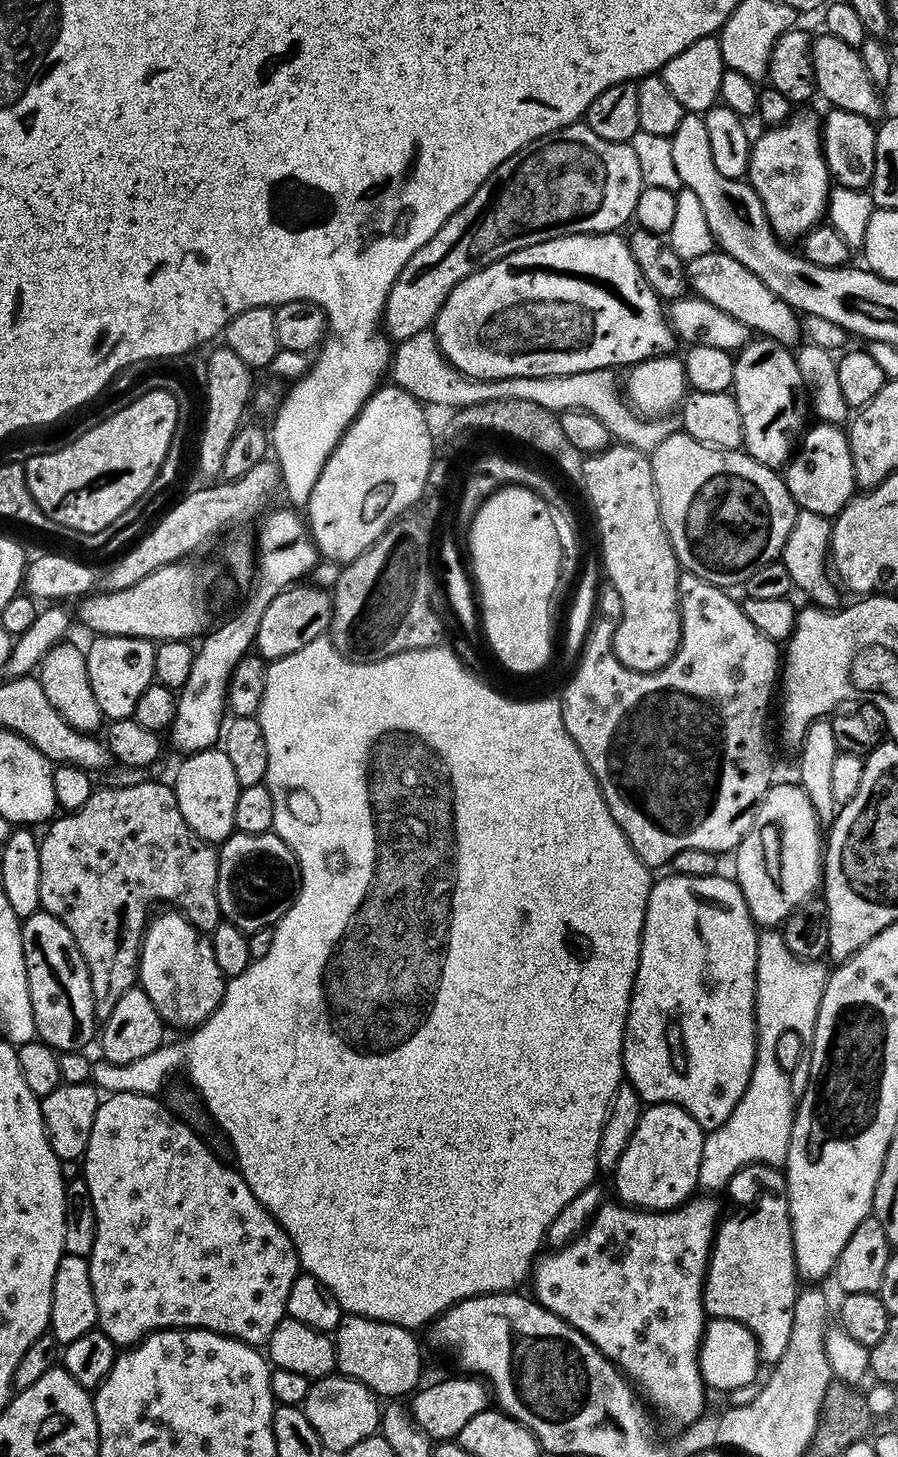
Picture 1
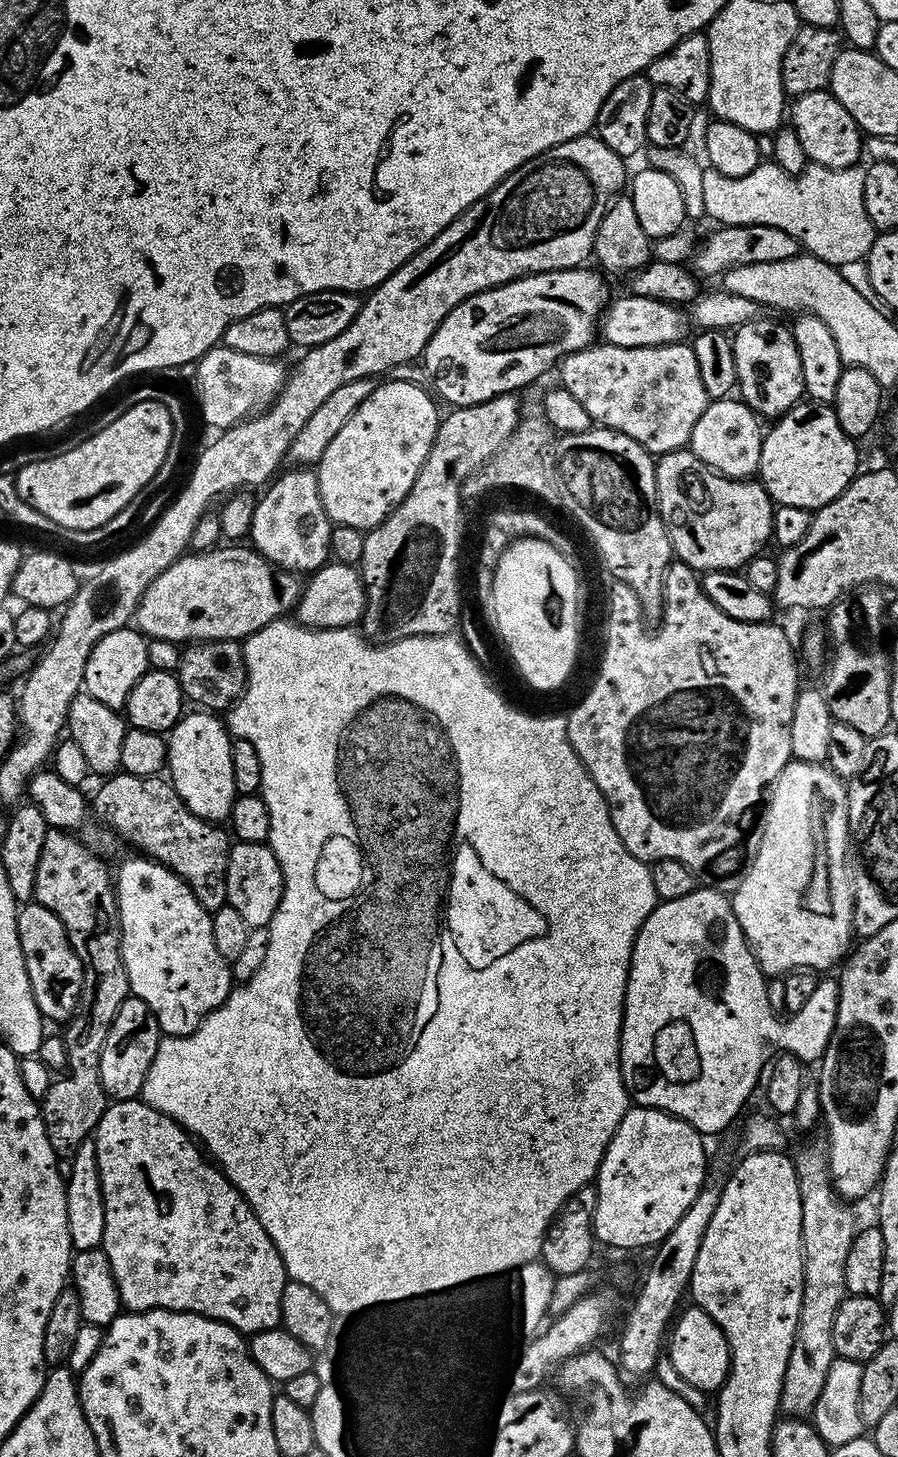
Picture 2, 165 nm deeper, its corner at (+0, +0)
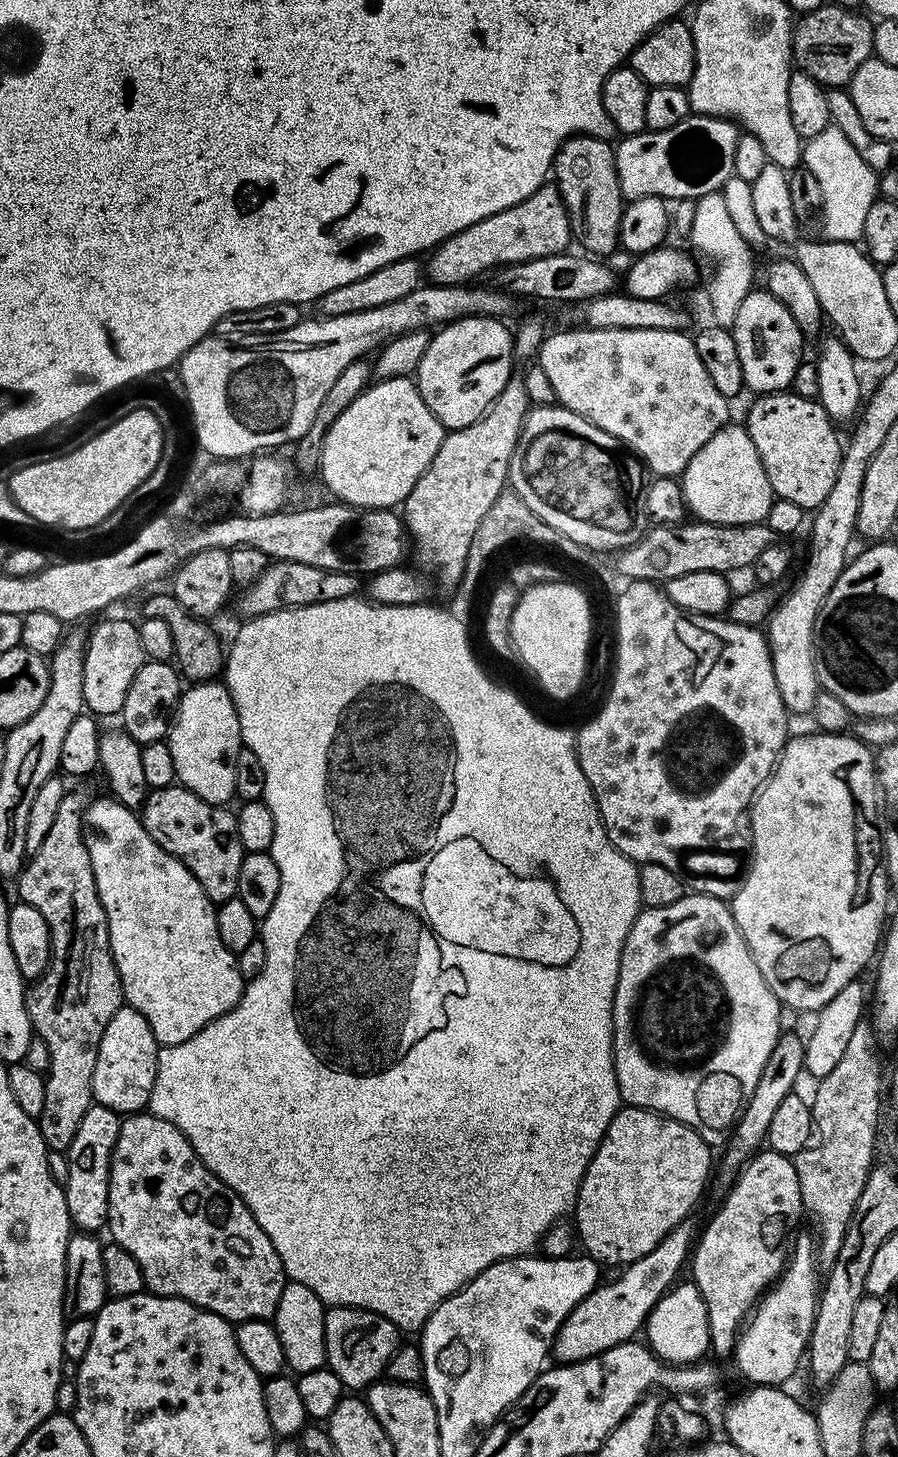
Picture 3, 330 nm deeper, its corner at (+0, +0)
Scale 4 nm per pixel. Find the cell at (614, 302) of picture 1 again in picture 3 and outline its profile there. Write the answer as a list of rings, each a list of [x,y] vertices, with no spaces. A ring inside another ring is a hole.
[[[466,316],[443,325],[431,337],[429,348],[415,370],[414,383],[445,430],[478,422],[514,374],[514,332],[504,323],[494,316]]]

